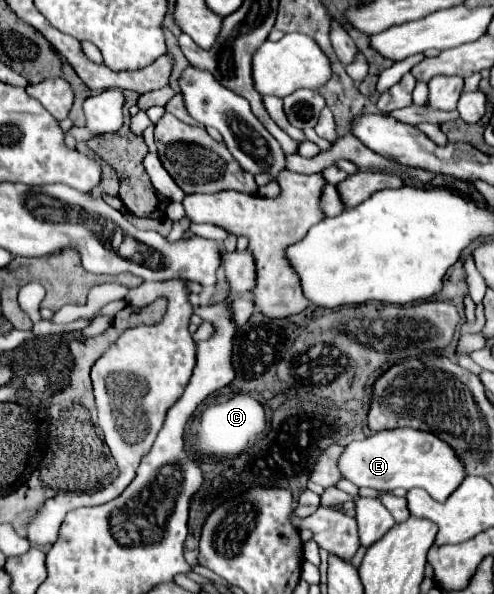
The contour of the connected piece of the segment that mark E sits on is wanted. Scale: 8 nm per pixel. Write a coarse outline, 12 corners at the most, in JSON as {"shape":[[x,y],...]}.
{"shape":[[409,427],[349,443],[341,477],[445,501],[465,479],[439,437]]}

